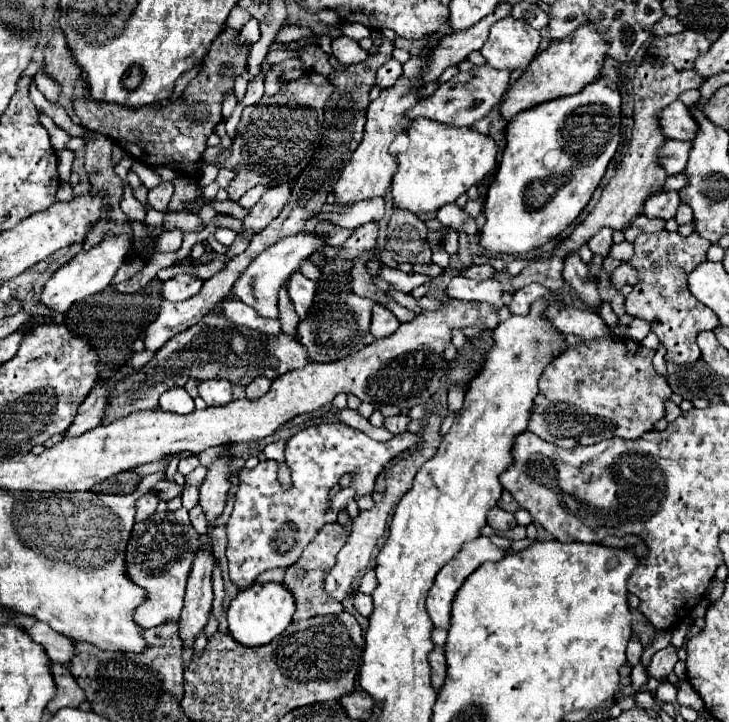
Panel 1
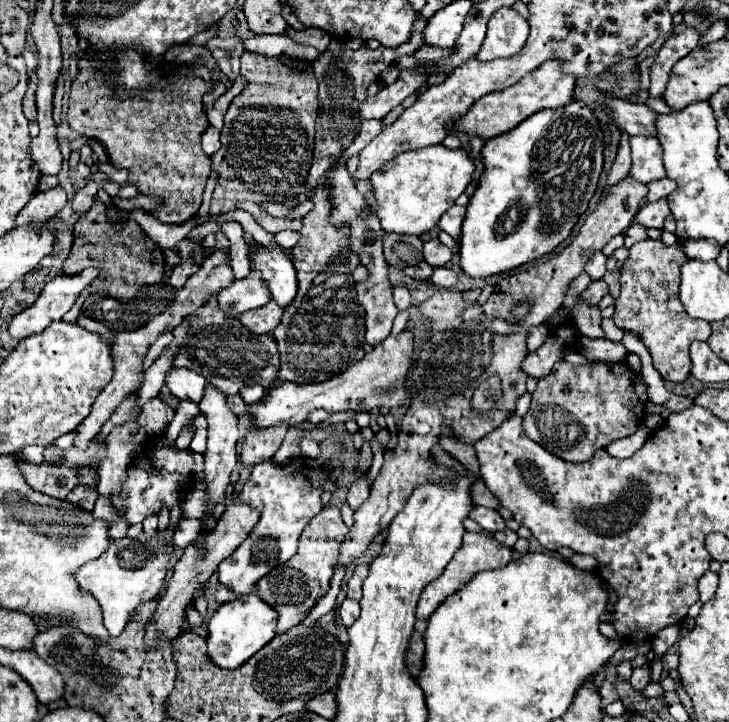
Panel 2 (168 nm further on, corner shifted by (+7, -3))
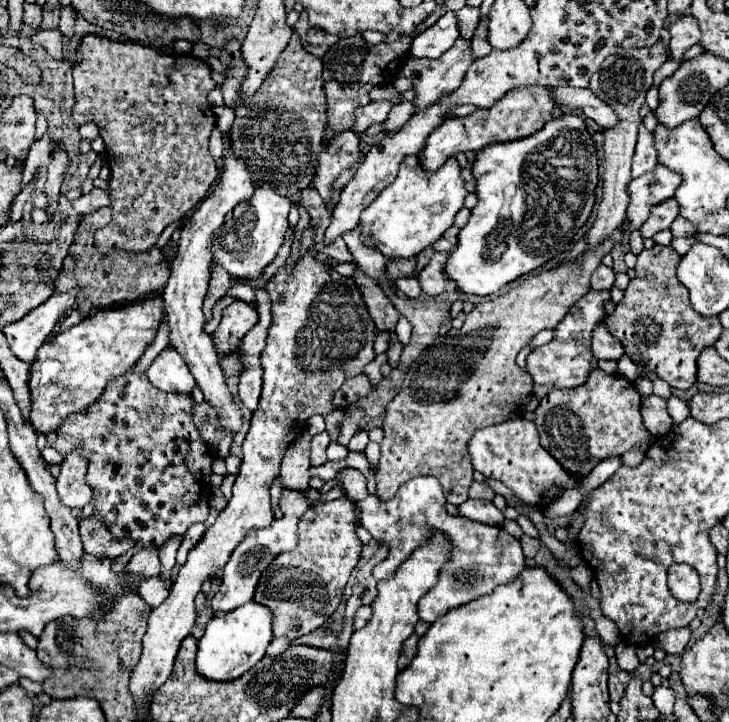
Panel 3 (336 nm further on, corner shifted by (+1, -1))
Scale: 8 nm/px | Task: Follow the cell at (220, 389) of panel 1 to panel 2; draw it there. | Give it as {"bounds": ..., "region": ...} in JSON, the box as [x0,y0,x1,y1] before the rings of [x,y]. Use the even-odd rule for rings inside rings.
{"bounds":[164,368,206,404],"region":[[[170,368],[164,378],[164,384],[168,386],[172,396],[198,404],[206,388],[206,378],[188,368]]]}

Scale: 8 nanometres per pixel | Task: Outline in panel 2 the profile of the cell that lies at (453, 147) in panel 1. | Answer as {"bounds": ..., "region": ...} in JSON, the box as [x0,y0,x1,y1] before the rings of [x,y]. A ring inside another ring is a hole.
{"bounds":[370,144,474,236],"region":[[[434,144],[422,150],[410,150],[388,162],[378,174],[370,178],[376,196],[376,216],[386,234],[412,234],[422,236],[430,232],[440,216],[454,206],[456,198],[466,190],[472,180],[474,164],[468,154],[458,150],[448,150],[442,144]]]}

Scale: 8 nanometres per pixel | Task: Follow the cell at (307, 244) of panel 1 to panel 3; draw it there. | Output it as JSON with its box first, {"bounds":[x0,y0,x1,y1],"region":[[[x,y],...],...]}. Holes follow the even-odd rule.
{"bounds":[214,300,258,354],"region":[[[234,300],[224,308],[222,322],[214,332],[214,344],[220,354],[232,352],[238,346],[238,340],[258,322],[256,304],[246,304],[244,300]]]}

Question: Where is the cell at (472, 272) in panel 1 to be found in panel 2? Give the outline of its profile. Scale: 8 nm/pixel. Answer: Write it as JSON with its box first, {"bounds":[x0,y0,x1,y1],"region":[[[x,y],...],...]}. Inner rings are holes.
{"bounds":[430,266,458,288],"region":[[[436,266],[434,272],[432,272],[432,276],[430,276],[430,282],[436,284],[438,288],[450,288],[450,286],[454,286],[458,282],[456,276],[458,274],[454,270],[450,270],[446,266]]]}

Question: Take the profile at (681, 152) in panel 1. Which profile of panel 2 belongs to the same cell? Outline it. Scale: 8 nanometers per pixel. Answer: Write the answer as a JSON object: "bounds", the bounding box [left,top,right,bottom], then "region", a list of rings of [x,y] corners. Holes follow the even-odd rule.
{"bounds":[630,137,666,184],"region":[[[653,137],[636,139],[630,138],[630,148],[632,148],[632,166],[630,166],[630,176],[642,184],[648,184],[652,180],[664,178],[666,170],[662,166],[662,148],[660,142]]]}

